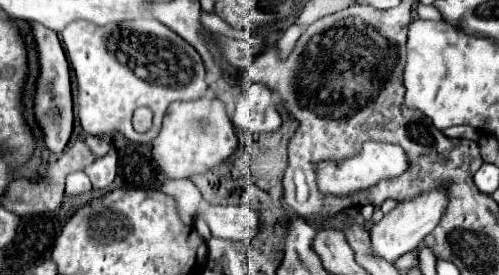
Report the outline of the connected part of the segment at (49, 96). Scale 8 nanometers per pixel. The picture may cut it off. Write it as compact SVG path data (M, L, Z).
M33 23L33 35L39 49L39 63L41 63L41 77L37 83L37 97L35 97L35 117L45 133L45 143L51 153L61 153L67 145L71 131L73 131L73 97L71 97L71 79L69 79L69 63L65 51L59 43L55 31L45 29L43 25Z

